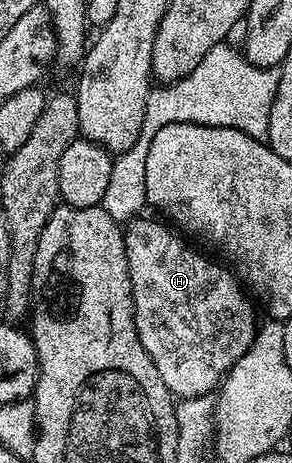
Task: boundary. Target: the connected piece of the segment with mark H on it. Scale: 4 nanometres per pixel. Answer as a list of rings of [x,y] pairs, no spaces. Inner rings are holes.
[[[136,216],[126,222],[123,235],[127,244],[127,262],[131,272],[135,326],[139,342],[153,361],[153,367],[157,367],[157,375],[161,375],[165,387],[172,395],[179,399],[206,397],[220,388],[227,372],[234,367],[237,359],[247,354],[255,341],[257,320],[255,321],[255,309],[251,306],[252,298],[230,268],[224,267],[218,260],[210,261],[197,250],[190,249],[182,241],[184,238],[162,220],[150,221],[143,216]]]

